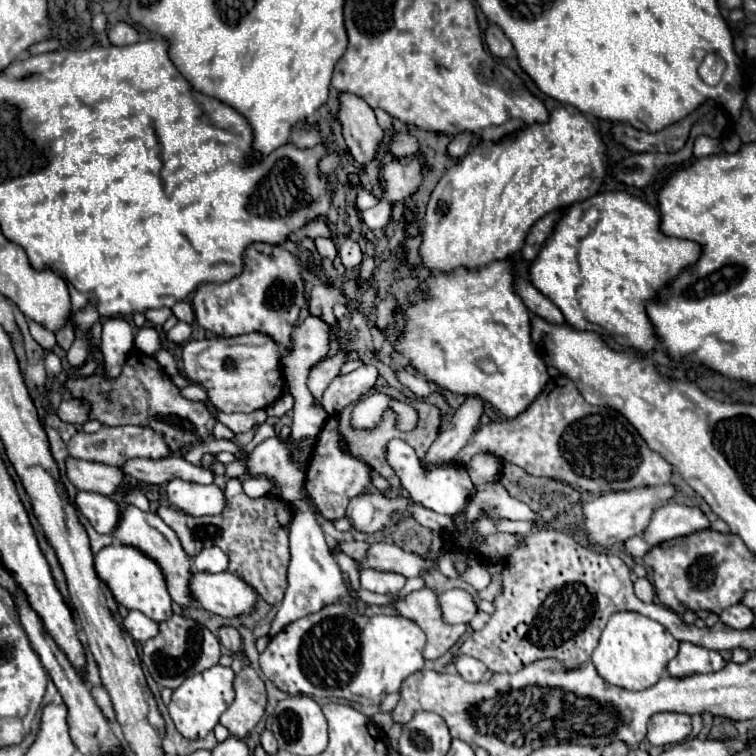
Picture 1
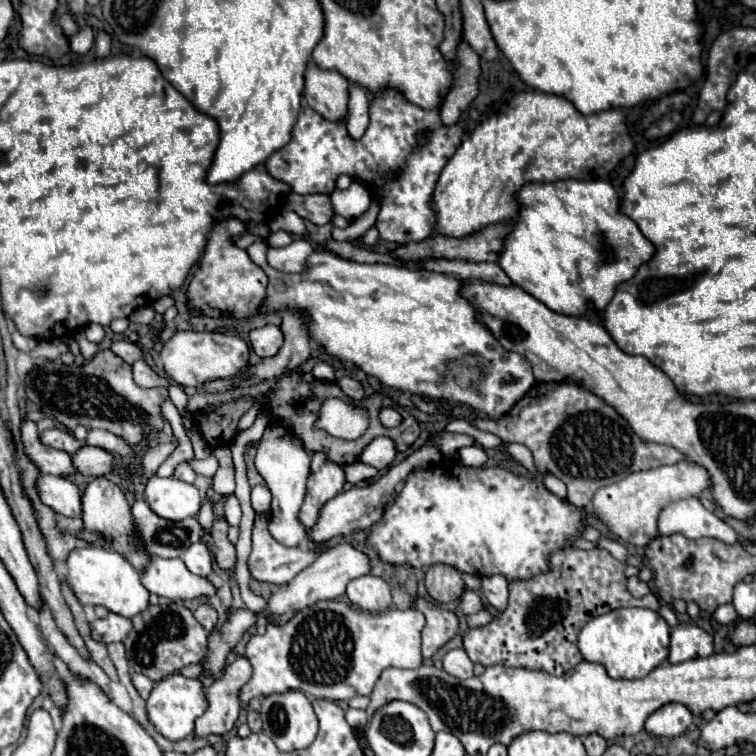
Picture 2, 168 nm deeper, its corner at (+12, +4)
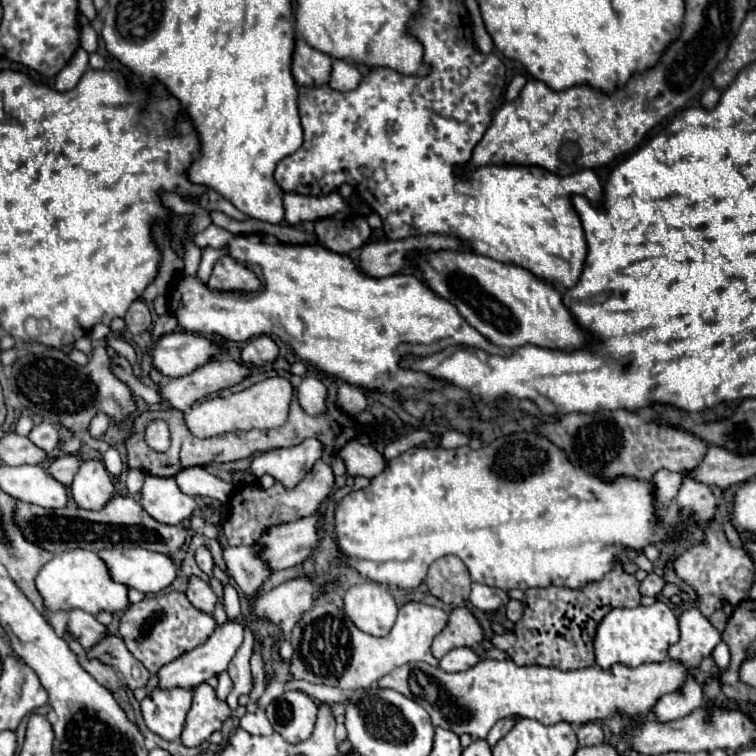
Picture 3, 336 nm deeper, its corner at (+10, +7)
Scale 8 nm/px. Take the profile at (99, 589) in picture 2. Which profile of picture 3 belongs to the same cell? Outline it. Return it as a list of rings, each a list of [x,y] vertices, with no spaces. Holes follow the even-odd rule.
[[[72,549],[50,559],[40,569],[36,577],[36,587],[44,597],[44,605],[48,607],[48,611],[70,611],[78,607],[96,615],[98,611],[116,613],[116,611],[126,611],[130,607],[128,601],[130,587],[116,583],[110,575],[110,569],[98,557],[98,553],[86,549]]]

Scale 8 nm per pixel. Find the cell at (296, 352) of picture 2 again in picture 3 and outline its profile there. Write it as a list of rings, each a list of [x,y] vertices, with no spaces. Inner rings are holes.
[[[232,359],[210,361],[186,377],[166,381],[160,387],[160,393],[174,409],[186,413],[196,401],[242,383],[250,373],[252,369],[248,365]]]

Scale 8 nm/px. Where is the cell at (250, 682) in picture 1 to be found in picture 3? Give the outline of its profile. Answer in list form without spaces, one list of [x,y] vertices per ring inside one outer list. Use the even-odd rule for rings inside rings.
[[[202,683],[194,689],[192,709],[188,711],[186,729],[182,731],[180,741],[186,747],[198,747],[214,731],[220,731],[228,717],[230,717],[228,703],[218,699],[216,691],[208,683]]]

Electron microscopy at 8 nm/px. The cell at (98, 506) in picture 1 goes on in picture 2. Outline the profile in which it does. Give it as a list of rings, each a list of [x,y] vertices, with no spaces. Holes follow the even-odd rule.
[[[42,474],[36,480],[36,488],[42,504],[52,508],[54,512],[72,518],[82,516],[82,492],[70,480],[62,476]]]

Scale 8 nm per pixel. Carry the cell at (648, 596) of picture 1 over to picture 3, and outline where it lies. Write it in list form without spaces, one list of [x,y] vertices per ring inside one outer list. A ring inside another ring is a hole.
[[[650,573],[650,575],[640,583],[640,593],[642,593],[642,595],[652,595],[652,597],[656,597],[656,595],[660,595],[662,587],[664,587],[664,579],[658,577],[658,575],[654,575],[654,573]]]

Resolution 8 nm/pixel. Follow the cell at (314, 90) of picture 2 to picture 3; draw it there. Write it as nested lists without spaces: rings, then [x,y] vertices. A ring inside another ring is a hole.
[[[296,37],[296,49],[292,59],[292,75],[302,87],[328,85],[332,75],[332,59],[310,45],[302,37]]]

